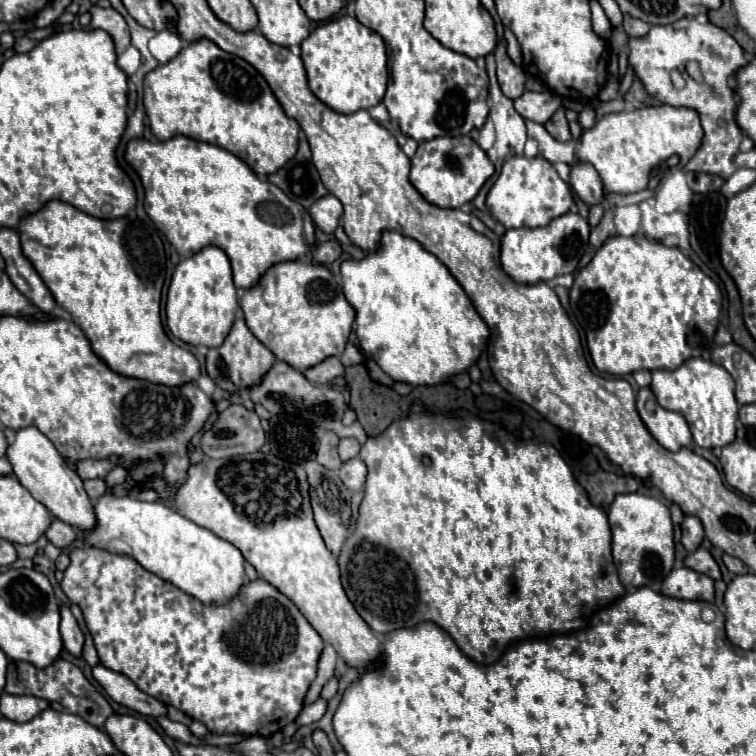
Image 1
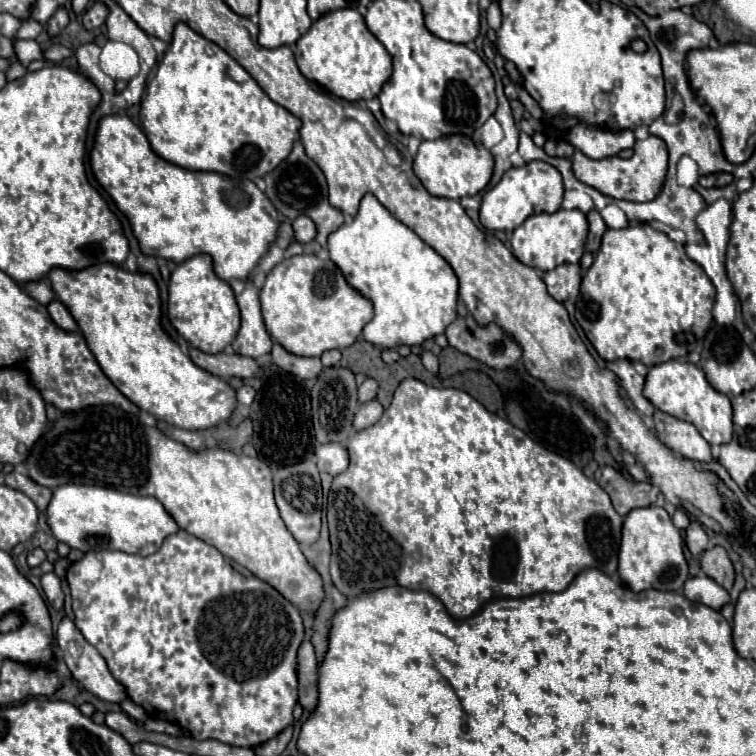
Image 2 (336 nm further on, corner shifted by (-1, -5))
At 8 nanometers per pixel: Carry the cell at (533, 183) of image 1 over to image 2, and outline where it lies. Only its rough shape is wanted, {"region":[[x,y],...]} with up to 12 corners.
{"region":[[545,161],[509,169],[485,191],[481,225],[513,231],[555,213],[561,173]]}

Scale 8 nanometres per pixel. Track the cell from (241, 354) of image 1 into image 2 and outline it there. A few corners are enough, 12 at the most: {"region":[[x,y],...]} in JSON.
{"region":[[247,281],[235,297],[241,329],[233,351],[253,359],[271,353],[259,289]]}

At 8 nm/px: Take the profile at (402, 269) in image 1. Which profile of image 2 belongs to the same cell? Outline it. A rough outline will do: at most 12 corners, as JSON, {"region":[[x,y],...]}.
{"region":[[375,195],[327,237],[373,301],[365,341],[421,345],[457,315],[449,263]]}

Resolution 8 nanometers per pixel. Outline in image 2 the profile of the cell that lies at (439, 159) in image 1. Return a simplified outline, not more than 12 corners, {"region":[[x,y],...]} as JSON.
{"region":[[467,135],[419,145],[413,171],[431,195],[485,189],[493,155]]}

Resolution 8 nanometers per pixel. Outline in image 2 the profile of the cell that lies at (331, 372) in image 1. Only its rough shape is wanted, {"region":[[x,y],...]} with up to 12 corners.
{"region":[[273,343],[271,359],[299,379],[315,379],[319,357],[299,357]]}

